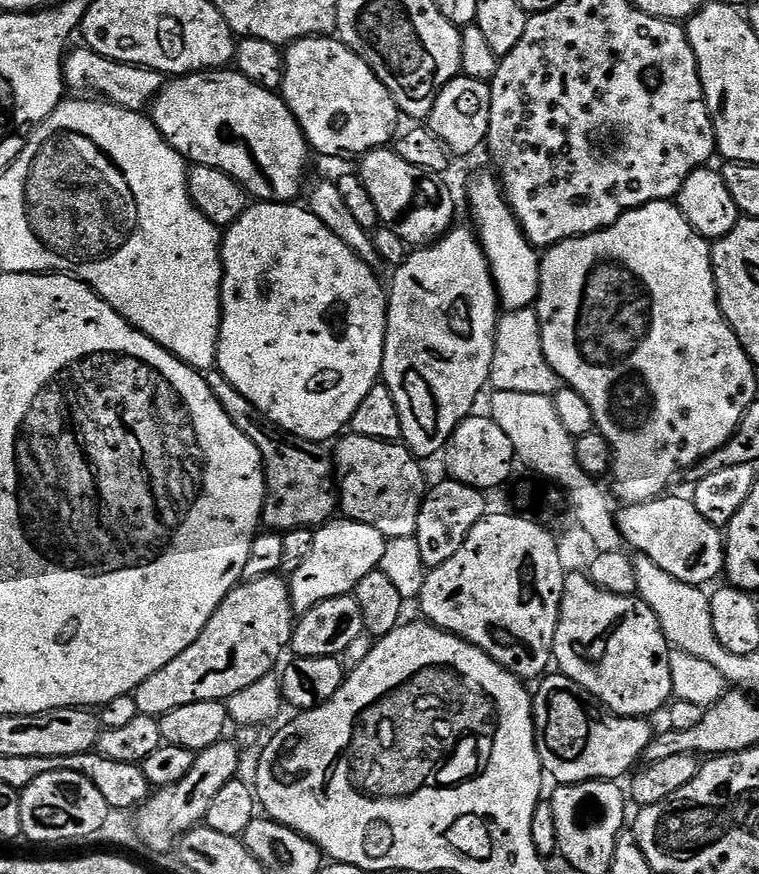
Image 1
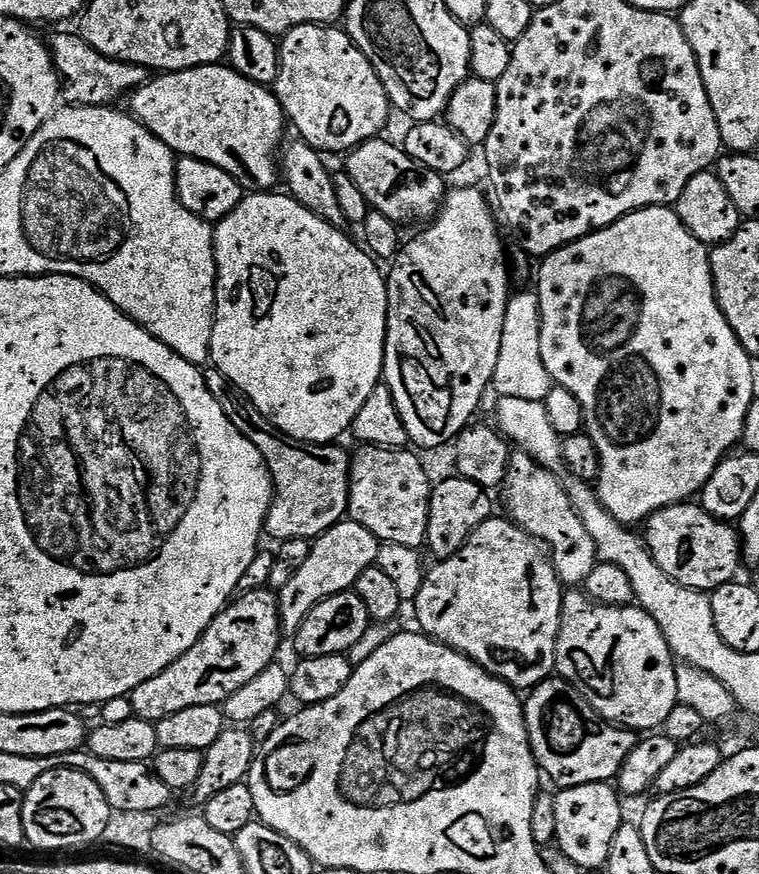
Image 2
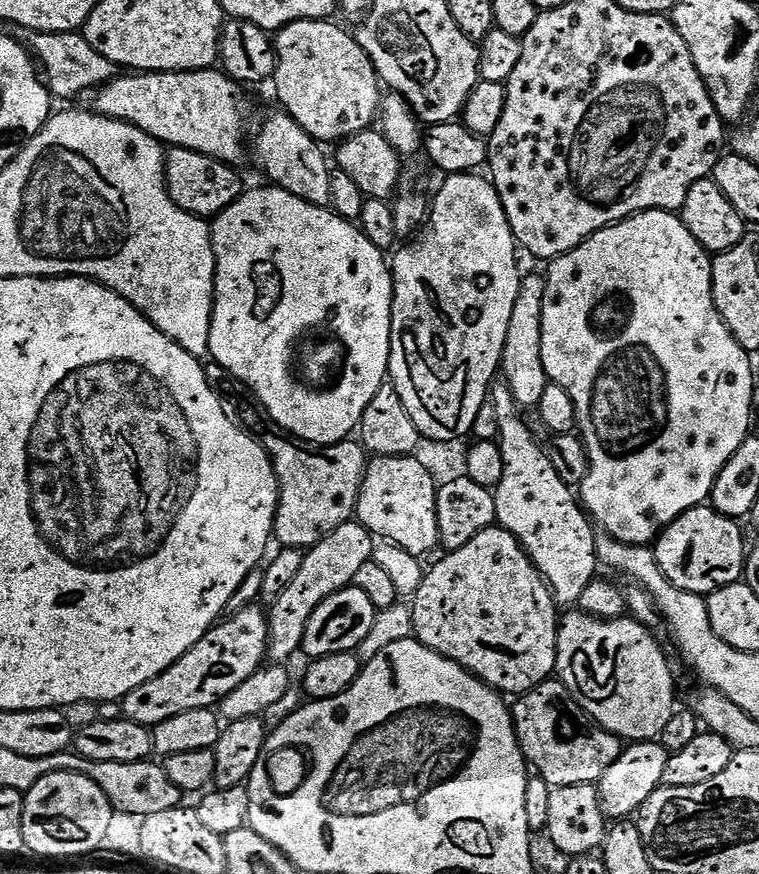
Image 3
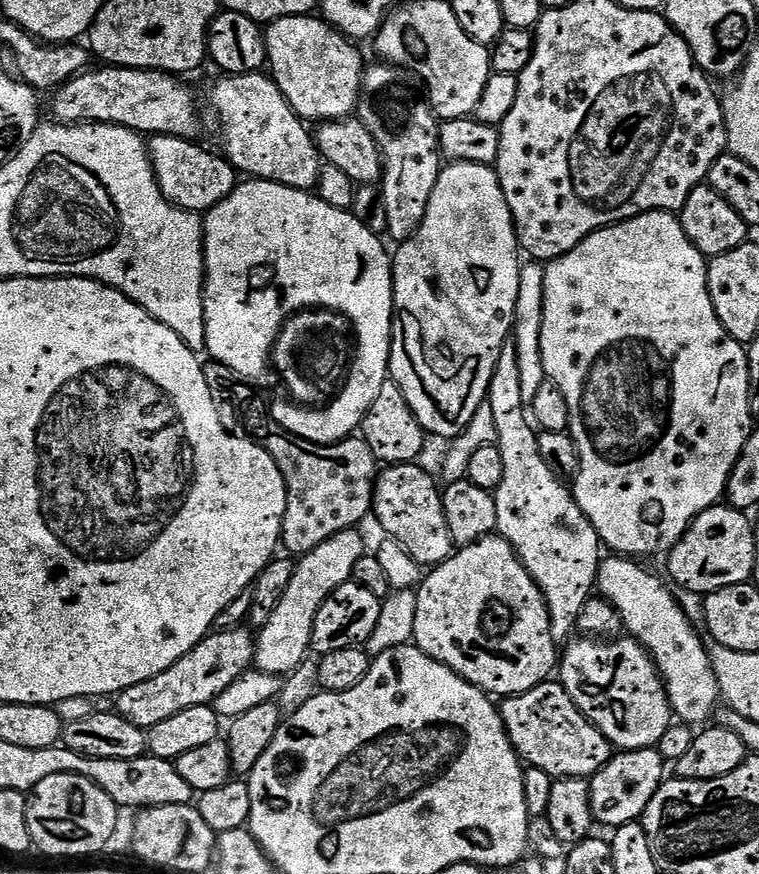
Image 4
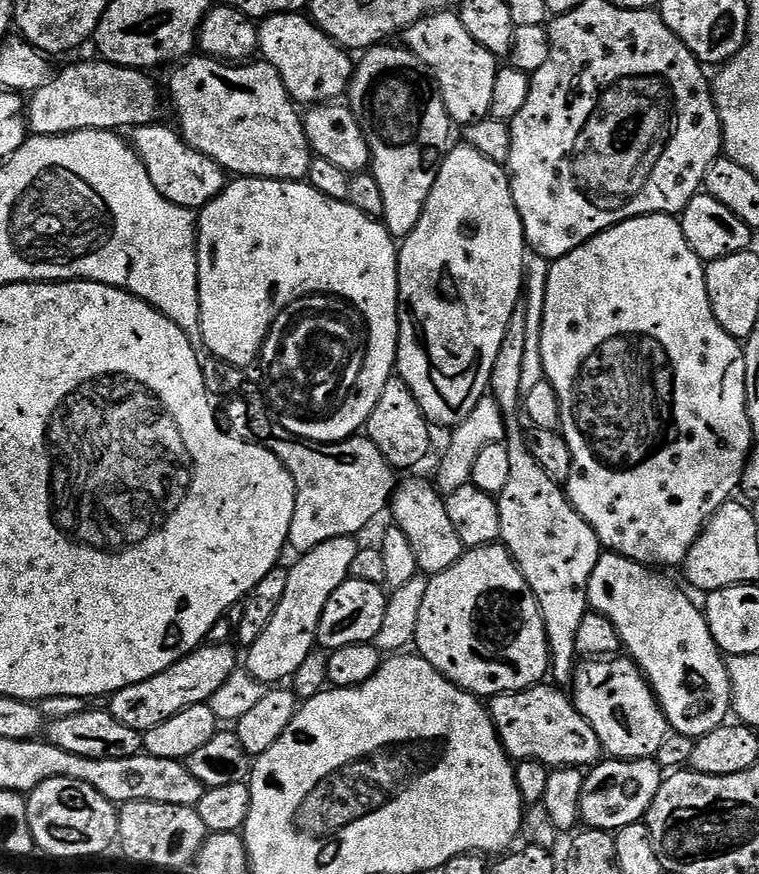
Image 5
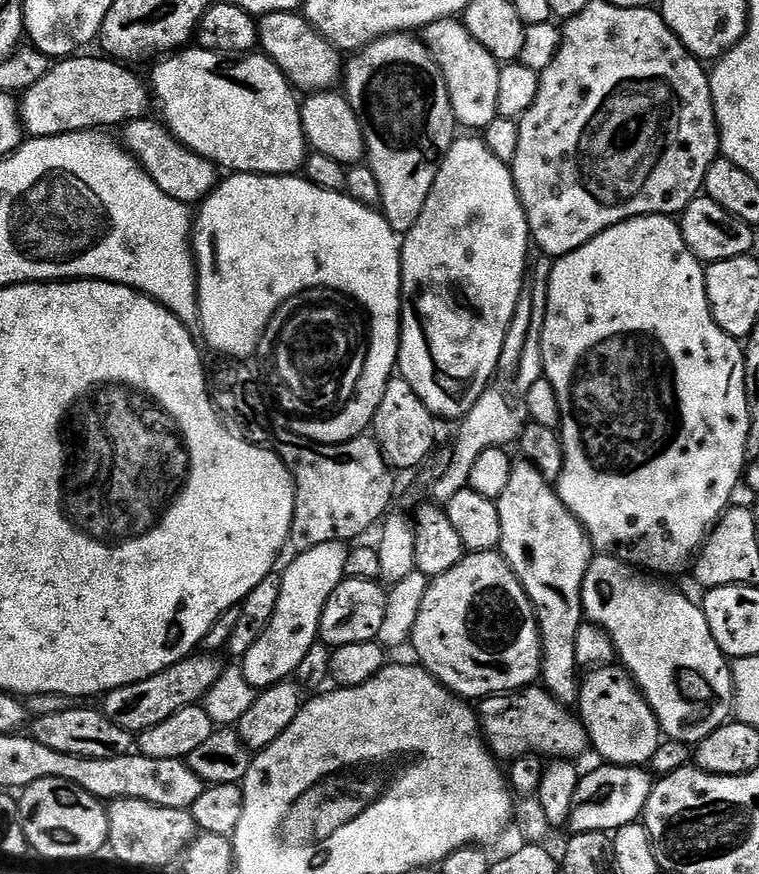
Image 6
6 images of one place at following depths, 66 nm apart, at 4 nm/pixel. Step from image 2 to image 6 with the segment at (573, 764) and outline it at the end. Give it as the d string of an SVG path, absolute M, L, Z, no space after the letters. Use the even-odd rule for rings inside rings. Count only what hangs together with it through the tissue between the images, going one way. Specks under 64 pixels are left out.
M529 686L514 692L486 696L479 704L478 719L482 735L497 761L511 762L529 753L544 758L577 758L584 751L589 751L588 729L543 687Z

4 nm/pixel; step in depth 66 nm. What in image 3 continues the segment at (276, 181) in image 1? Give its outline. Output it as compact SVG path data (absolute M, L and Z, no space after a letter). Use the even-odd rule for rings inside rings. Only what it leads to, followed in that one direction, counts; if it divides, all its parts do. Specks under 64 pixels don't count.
M215 67L200 68L196 72L136 72L135 74L120 74L109 84L104 85L103 88L95 89L96 105L94 105L94 111L98 116L108 116L112 120L125 120L126 123L133 124L136 128L142 129L143 132L160 141L161 145L194 150L198 154L206 154L216 160L221 160L224 164L240 166L240 163L244 160L244 148L240 143L244 140L244 127L248 124L248 100L244 97L244 92L245 89L241 85L237 84L235 80L231 80L224 71L217 70Z

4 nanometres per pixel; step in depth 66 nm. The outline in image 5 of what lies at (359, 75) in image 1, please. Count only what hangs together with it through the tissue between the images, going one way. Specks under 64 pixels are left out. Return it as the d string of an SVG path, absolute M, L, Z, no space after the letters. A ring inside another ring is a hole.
M283 12L266 16L259 21L259 55L278 70L286 90L300 106L327 104L341 99L349 91L354 60L332 37L313 24L307 15L299 12Z

